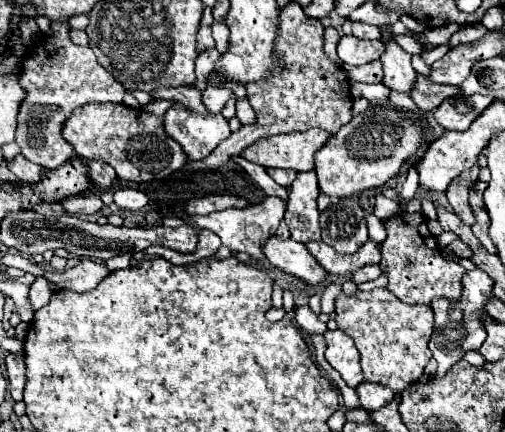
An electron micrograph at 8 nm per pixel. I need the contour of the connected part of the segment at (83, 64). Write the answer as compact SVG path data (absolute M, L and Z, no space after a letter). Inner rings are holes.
M50 22L50 28L54 36L46 36L34 44L22 62L20 84L28 96L20 108L16 132L22 154L46 170L54 170L68 158L74 158L74 148L62 140L62 120L66 120L74 108L88 102L122 102L126 94L122 84L98 64L90 46L78 46L70 40L68 22Z

